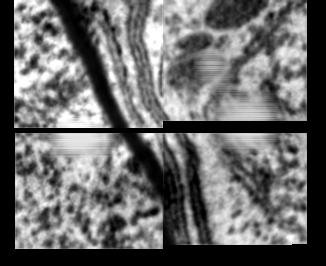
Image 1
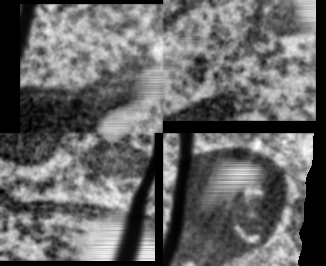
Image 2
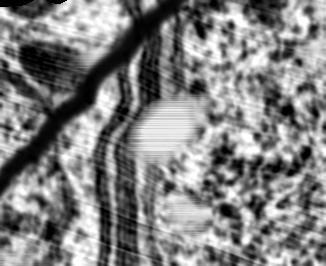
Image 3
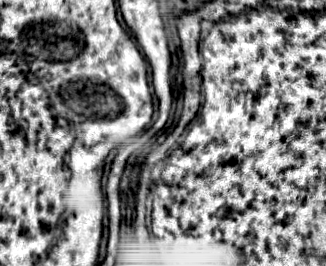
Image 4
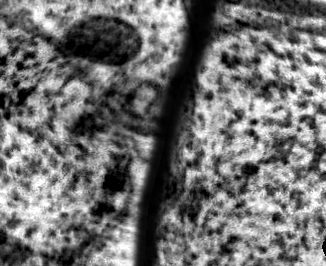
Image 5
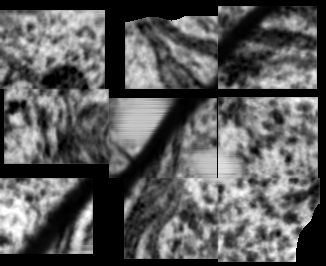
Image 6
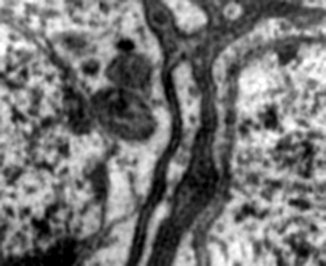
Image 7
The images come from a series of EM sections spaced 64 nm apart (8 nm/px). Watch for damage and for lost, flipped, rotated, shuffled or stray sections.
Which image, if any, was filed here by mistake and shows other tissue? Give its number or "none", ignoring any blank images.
2

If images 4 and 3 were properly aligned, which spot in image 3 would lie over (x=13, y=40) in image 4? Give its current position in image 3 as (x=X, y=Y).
(x=18, y=69)

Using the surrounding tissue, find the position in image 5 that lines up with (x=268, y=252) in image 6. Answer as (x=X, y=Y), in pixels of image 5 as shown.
(x=303, y=224)

